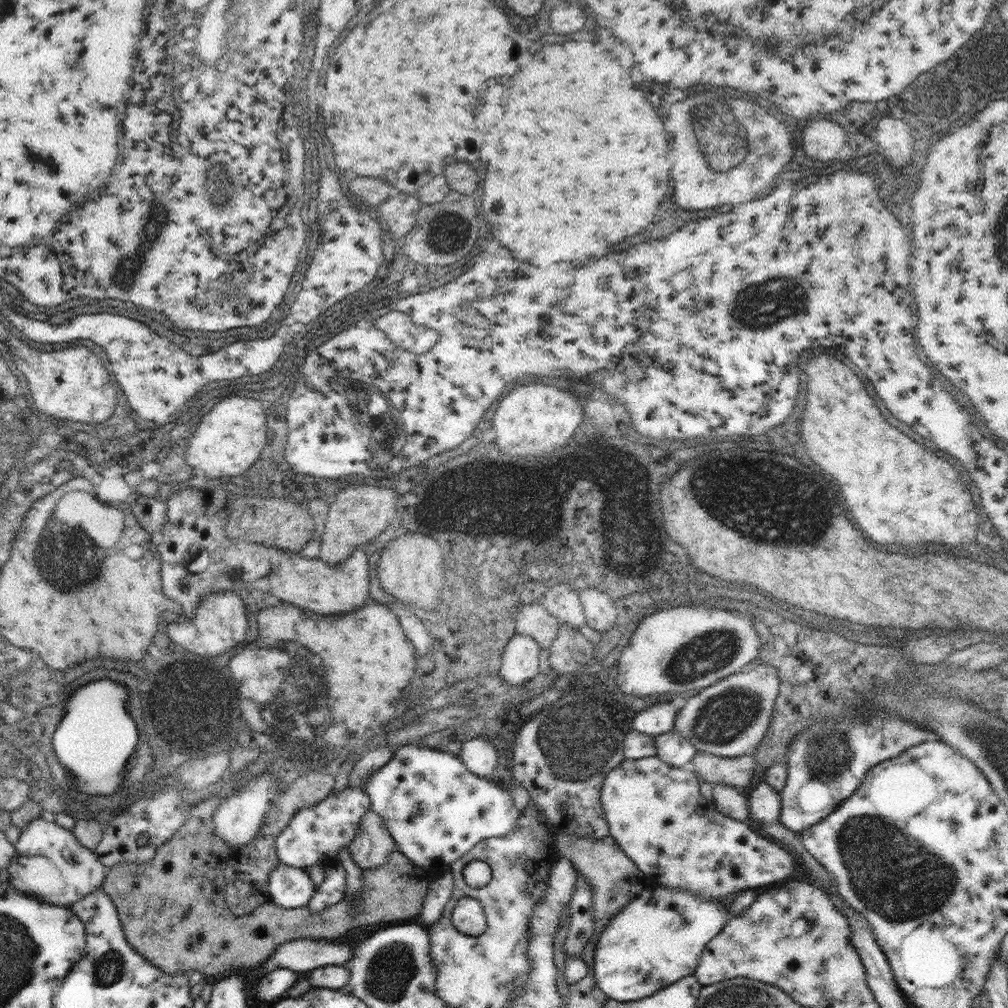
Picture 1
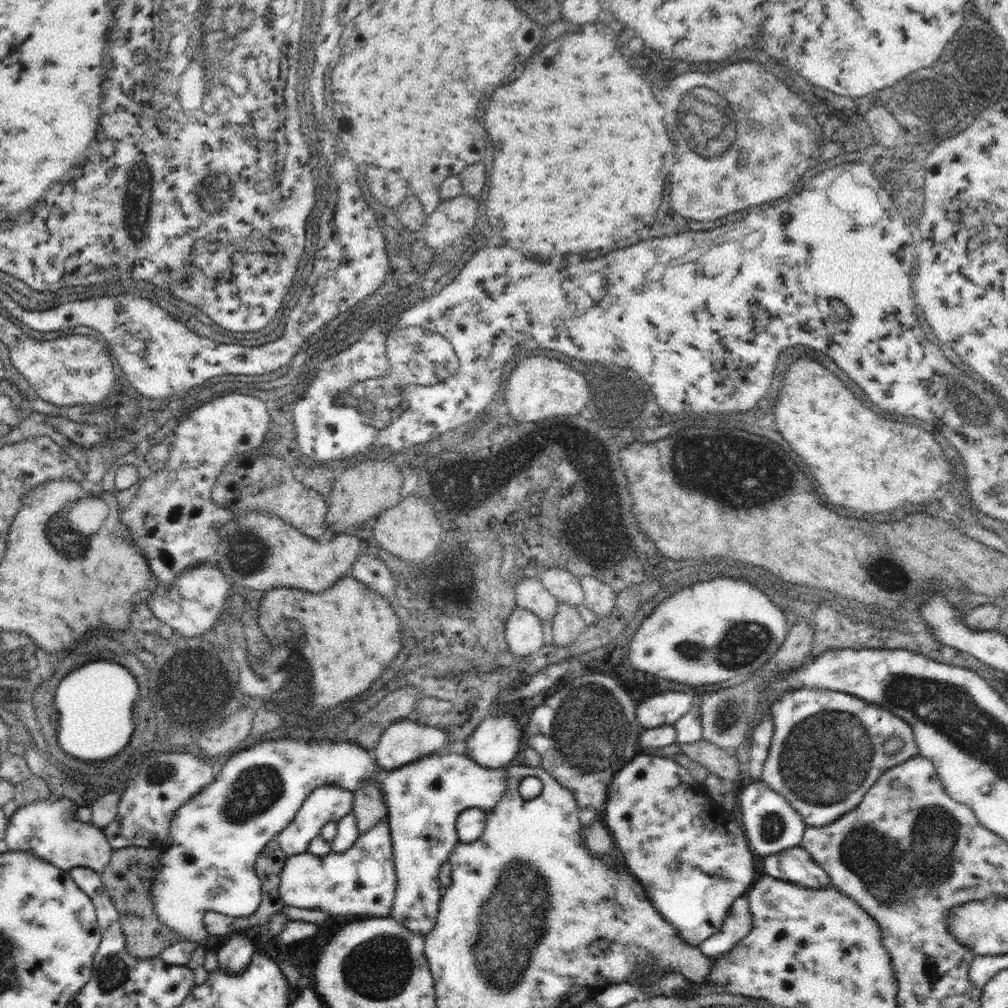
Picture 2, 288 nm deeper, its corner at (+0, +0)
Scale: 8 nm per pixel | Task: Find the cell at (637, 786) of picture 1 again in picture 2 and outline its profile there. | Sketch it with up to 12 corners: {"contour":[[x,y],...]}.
{"contour":[[637,754],[603,822],[689,944],[751,890],[751,846],[675,758]]}

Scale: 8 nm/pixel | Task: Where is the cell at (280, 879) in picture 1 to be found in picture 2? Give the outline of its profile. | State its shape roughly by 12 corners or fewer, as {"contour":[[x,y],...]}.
{"contour":[[387,818],[347,852],[285,860],[279,898],[387,918],[397,876]]}

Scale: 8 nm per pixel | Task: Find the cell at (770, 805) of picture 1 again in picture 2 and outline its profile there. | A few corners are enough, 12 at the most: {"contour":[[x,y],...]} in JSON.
{"contour":[[761,778],[739,794],[751,852],[801,844],[805,824]]}

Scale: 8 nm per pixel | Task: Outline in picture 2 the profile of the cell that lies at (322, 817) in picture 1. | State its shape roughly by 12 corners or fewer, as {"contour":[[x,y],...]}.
{"contour":[[341,786],[315,788],[277,834],[287,858],[305,854],[327,822],[353,812]]}

